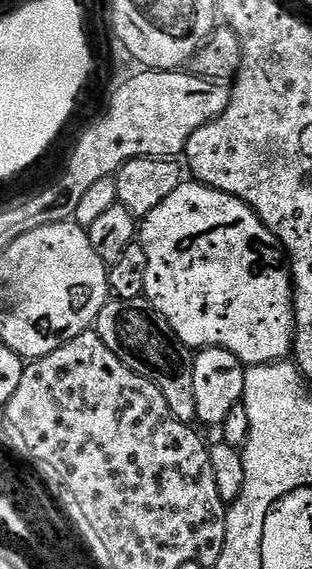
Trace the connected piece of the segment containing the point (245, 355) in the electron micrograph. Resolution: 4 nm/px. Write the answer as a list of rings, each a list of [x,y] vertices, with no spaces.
[[[183,181],[177,186],[175,193],[171,193],[171,197],[163,201],[163,205],[151,209],[151,213],[145,216],[139,227],[139,241],[147,257],[147,285],[144,298],[148,299],[151,306],[167,321],[167,325],[175,329],[179,341],[183,341],[186,347],[190,349],[222,347],[235,353],[235,357],[239,357],[239,361],[249,367],[257,367],[261,363],[276,363],[284,360],[292,352],[295,330],[293,326],[293,276],[287,266],[281,244],[263,225],[261,218],[243,201],[239,201],[239,197],[196,181]]]

